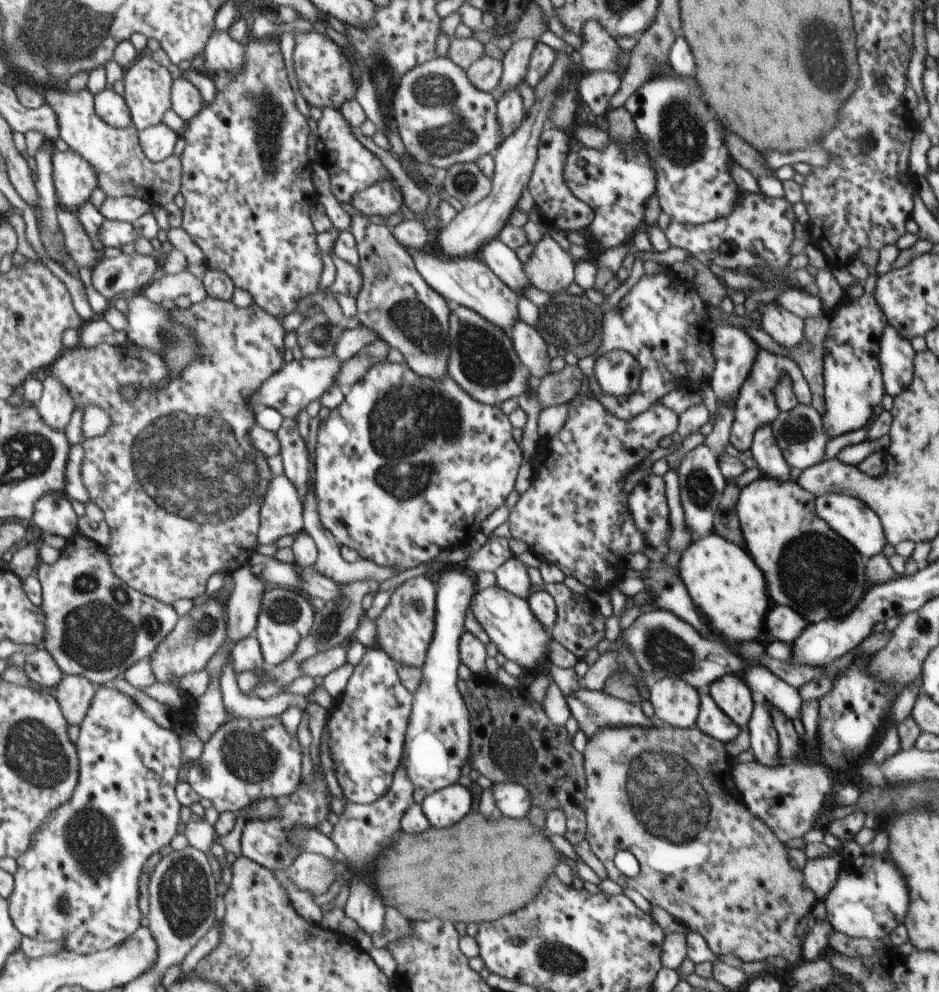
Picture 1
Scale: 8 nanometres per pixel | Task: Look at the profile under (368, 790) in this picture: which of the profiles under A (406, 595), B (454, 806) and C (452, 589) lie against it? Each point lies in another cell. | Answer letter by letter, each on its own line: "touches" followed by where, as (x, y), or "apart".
A: touches (387, 654)
B: apart
C: touches (406, 728)

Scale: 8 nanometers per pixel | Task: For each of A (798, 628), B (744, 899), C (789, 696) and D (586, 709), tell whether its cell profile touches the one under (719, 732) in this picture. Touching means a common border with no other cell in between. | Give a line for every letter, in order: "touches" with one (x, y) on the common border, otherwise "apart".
A: apart
B: touches (708, 735)
C: apart
D: apart

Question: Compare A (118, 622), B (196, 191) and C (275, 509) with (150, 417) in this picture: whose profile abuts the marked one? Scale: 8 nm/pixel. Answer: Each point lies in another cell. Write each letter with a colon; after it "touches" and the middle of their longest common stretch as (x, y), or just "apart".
A: touches (135, 588)
B: touches (267, 311)
C: touches (259, 511)

